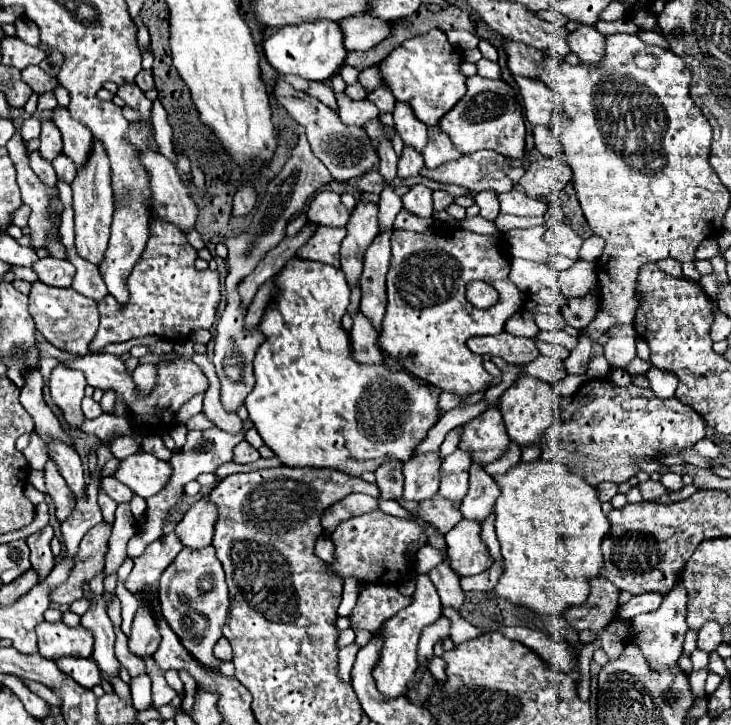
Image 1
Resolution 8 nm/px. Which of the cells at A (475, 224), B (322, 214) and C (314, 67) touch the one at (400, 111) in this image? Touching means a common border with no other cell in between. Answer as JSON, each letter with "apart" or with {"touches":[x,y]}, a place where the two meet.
{"A":"apart","B":"apart","C":"apart"}

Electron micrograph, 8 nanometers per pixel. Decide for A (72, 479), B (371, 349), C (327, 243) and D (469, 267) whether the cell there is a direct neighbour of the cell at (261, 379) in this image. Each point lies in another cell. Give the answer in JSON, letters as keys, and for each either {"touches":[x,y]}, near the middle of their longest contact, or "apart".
{"A":"apart","B":{"touches":[357,360]},"C":{"touches":[318,261]},"D":{"touches":[421,380]}}

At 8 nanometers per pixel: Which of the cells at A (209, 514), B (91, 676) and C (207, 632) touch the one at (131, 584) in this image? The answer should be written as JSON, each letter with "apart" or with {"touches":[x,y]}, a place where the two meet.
{"A":{"touches":[178,539]},"B":"apart","C":{"touches":[167,566]}}

